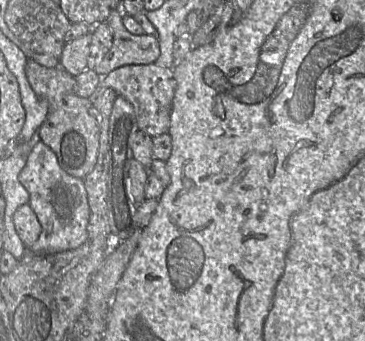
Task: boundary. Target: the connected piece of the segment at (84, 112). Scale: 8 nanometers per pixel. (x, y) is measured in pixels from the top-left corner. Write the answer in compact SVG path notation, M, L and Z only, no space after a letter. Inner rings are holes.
M27 59L25 73L35 94L47 101L48 112L38 129L40 141L56 155L59 166L69 175L84 179L94 168L99 149L99 127L88 98L76 94L76 79L61 66L47 68Z

